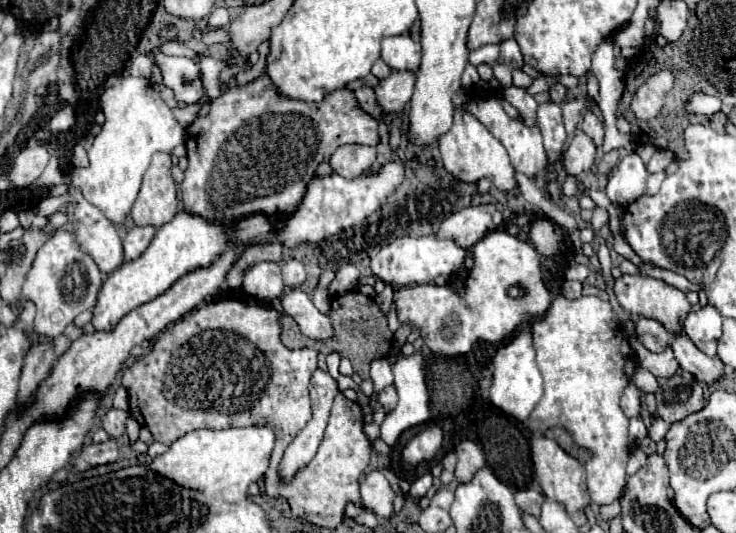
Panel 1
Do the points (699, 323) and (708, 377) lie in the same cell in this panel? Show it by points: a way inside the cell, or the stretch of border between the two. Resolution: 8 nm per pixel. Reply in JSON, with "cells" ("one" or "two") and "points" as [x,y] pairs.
{"cells":"two","points":[[682,330],[691,338],[691,341],[695,343],[699,351],[702,351],[703,353],[705,353],[705,355],[708,355],[709,357],[717,356]]}

